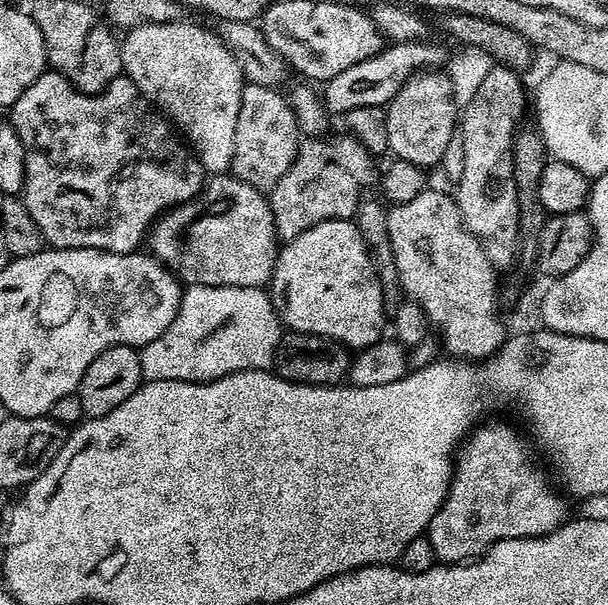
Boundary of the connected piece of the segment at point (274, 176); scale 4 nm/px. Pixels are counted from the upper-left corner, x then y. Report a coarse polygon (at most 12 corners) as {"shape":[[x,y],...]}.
{"shape":[[247,83],[230,174],[264,193],[293,165],[290,98]]}

